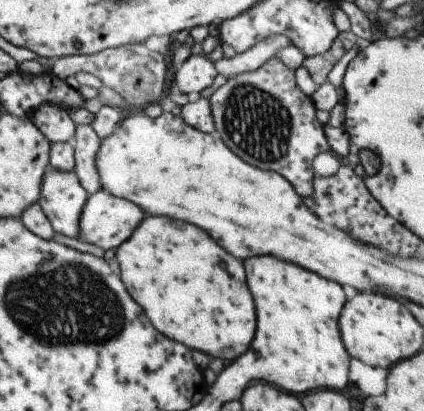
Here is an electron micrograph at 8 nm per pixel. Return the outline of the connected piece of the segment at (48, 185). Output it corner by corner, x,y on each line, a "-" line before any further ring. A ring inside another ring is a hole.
50,168
43,171
37,204
52,229
66,237
79,237
79,215
87,193
73,170

